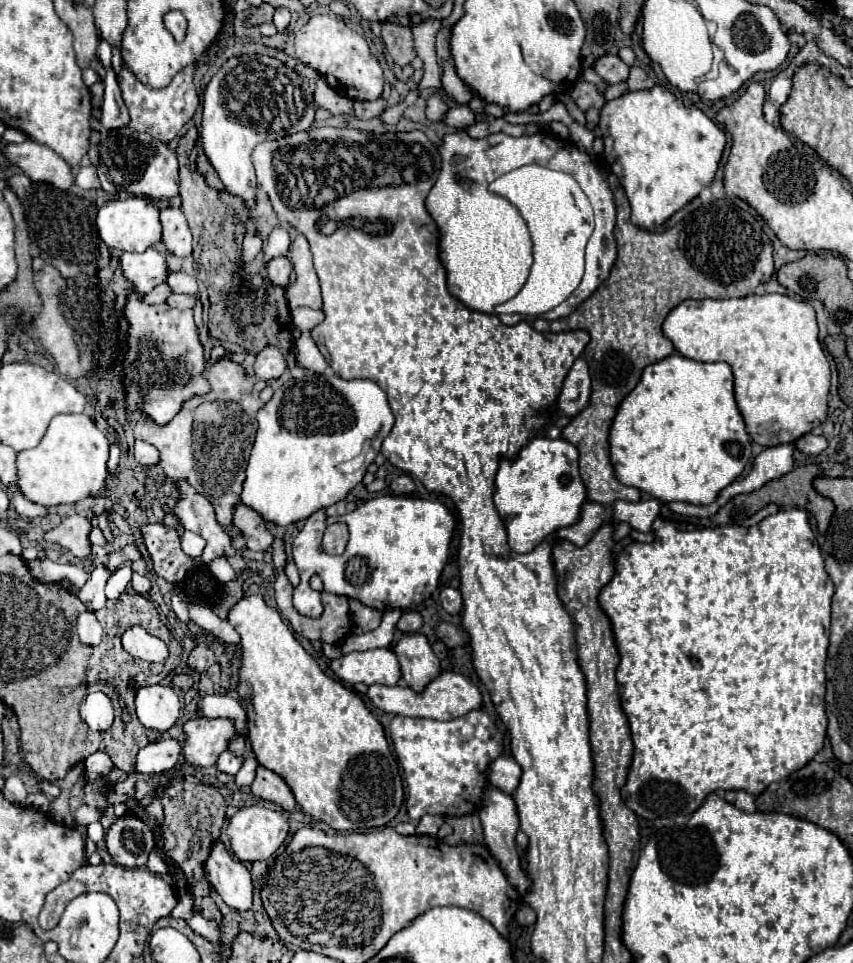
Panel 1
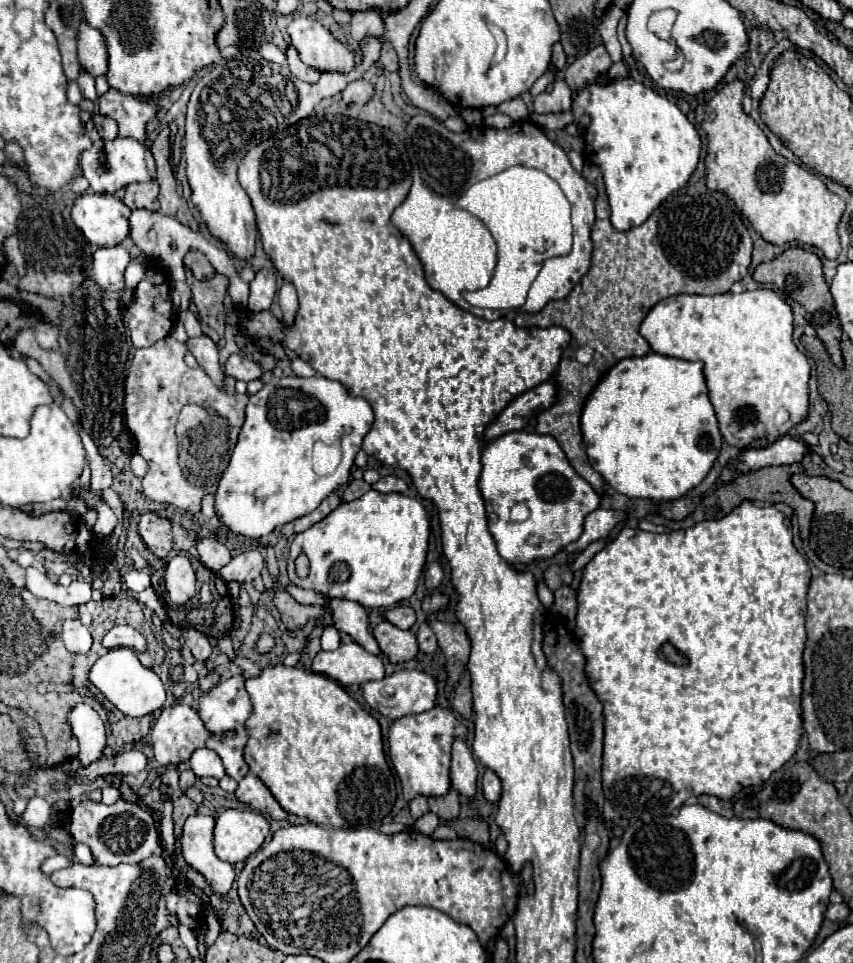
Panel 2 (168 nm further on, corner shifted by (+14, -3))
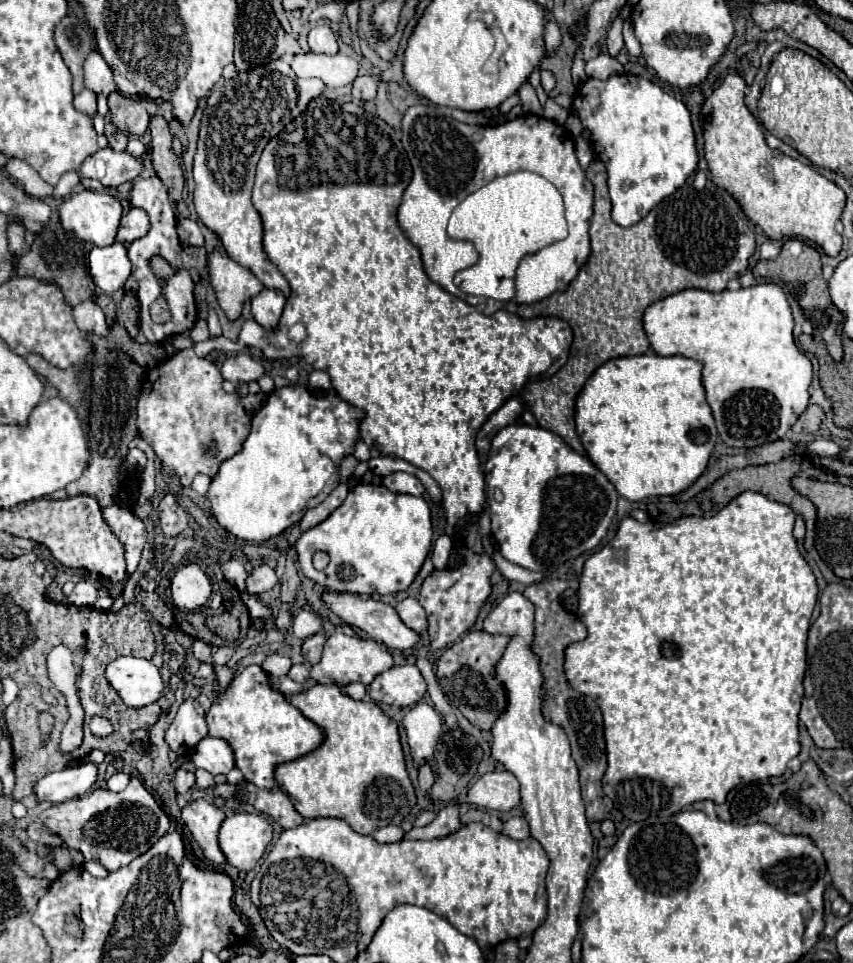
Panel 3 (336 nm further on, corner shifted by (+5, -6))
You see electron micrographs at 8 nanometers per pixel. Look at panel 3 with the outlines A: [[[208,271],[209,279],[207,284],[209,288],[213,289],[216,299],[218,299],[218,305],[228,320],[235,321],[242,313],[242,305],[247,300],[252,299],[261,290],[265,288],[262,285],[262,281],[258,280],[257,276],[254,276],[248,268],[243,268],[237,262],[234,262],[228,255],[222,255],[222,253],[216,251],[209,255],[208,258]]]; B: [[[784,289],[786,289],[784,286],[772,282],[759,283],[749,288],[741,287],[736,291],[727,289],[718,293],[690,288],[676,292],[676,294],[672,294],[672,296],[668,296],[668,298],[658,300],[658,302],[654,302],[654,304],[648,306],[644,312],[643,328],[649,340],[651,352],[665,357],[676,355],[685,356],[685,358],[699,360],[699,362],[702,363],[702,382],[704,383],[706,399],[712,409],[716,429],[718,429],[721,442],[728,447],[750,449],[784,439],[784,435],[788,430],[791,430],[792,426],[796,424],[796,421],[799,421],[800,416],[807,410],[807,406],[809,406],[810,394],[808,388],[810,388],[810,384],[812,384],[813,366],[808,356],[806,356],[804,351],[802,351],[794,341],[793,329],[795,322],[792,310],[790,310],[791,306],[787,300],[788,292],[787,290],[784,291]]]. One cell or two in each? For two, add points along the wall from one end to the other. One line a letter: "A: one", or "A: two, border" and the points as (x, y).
A: one
B: one

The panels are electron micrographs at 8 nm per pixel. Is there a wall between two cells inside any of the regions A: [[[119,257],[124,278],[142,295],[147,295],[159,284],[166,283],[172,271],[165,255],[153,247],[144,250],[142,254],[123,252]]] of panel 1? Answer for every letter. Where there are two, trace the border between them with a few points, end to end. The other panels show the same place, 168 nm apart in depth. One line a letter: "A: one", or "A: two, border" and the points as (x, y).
A: one

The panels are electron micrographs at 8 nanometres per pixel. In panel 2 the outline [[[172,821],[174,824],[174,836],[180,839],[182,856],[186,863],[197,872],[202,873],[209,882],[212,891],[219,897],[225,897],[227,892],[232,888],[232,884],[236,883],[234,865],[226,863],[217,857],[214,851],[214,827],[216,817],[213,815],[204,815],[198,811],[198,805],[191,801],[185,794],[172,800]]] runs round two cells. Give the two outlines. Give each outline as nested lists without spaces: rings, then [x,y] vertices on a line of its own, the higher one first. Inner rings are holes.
[[[181,794],[179,797],[172,800],[172,821],[174,824],[174,836],[181,838],[182,827],[185,823],[185,819],[194,815],[198,811],[198,805],[191,801],[185,794]]]
[[[201,811],[187,817],[182,827],[180,843],[186,863],[205,876],[217,896],[225,897],[237,878],[234,865],[222,861],[215,854],[215,823],[215,816],[204,815]]]

